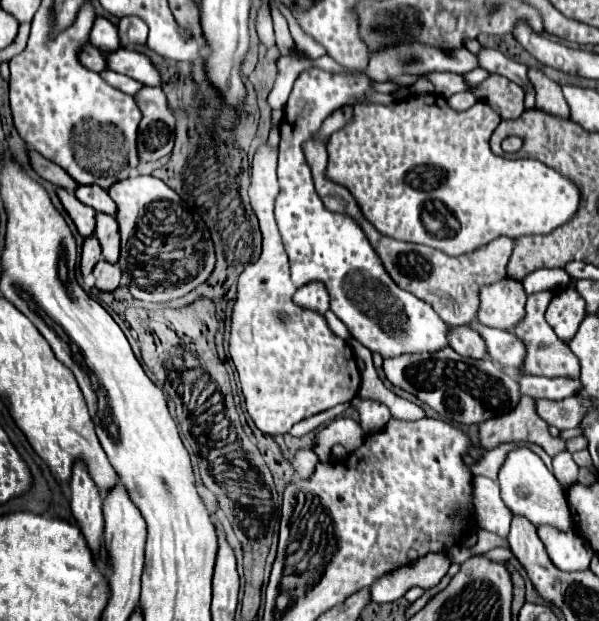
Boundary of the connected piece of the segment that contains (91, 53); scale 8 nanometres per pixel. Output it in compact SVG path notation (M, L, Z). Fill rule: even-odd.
M84 46L84 50L82 50L82 64L84 64L88 70L94 70L94 72L104 72L104 70L108 70L106 56L104 56L96 46Z

